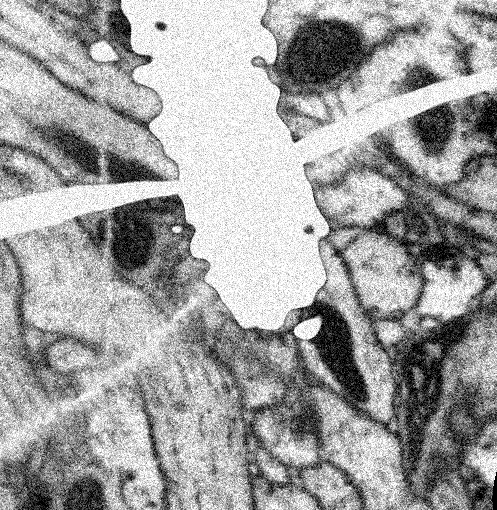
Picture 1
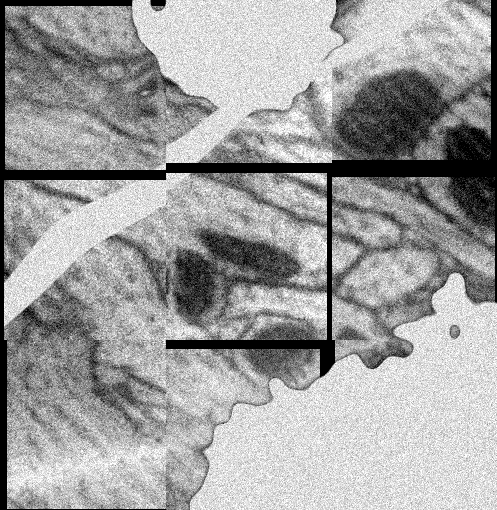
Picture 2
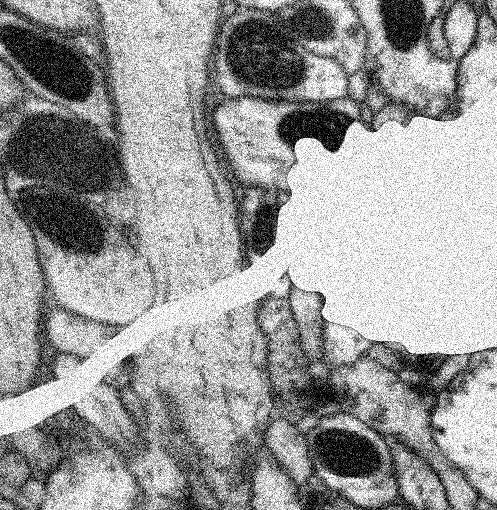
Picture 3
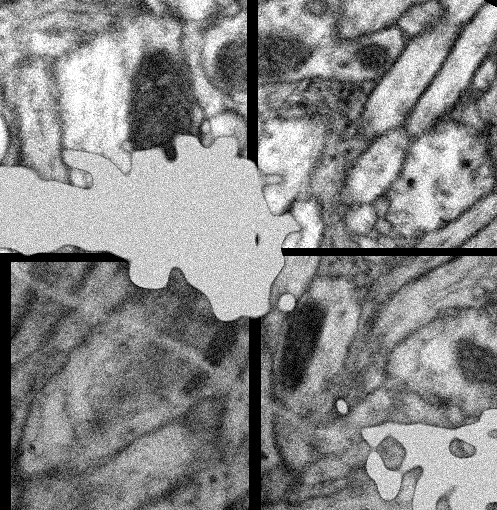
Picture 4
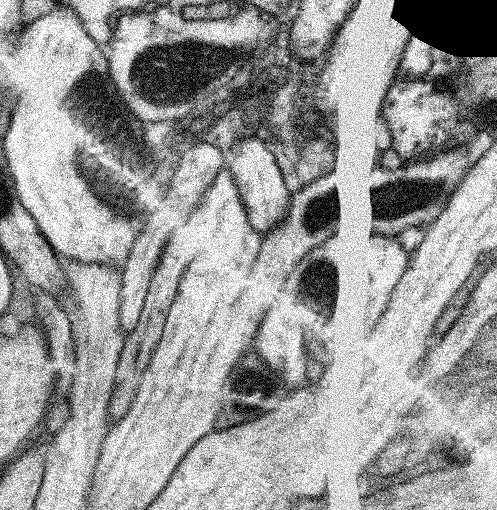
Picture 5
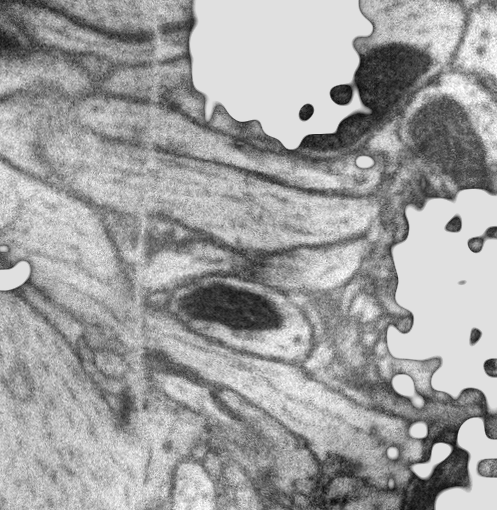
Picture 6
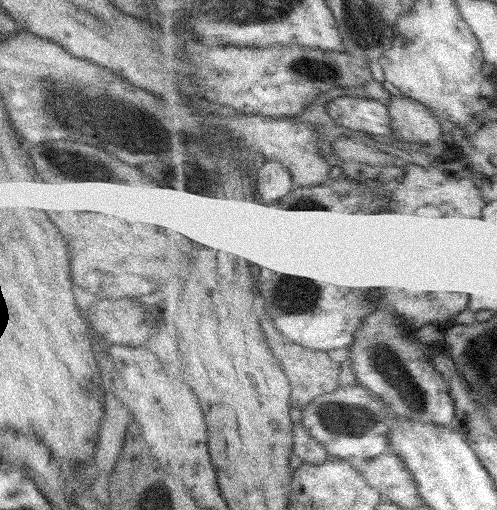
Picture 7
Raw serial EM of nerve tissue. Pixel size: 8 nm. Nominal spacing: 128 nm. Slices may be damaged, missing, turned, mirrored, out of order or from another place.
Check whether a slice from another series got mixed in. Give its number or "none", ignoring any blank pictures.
none

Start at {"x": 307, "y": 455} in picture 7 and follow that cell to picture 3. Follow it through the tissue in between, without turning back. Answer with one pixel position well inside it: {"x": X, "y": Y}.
{"x": 291, "y": 448}

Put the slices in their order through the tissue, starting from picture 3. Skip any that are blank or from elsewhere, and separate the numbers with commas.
3, 7, 1, 2, 5, 6, 4

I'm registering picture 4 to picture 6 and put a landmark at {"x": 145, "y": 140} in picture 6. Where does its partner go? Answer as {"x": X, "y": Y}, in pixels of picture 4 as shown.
{"x": 139, "y": 335}

